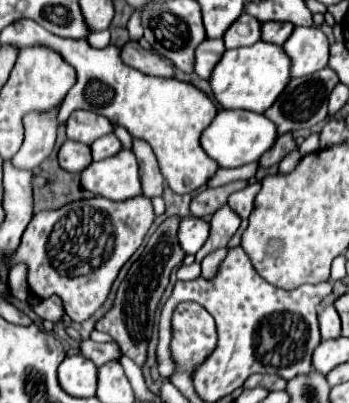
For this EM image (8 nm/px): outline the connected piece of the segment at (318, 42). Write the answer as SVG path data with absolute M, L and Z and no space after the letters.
M296 27L282 45L290 57L290 77L306 77L328 65L328 39L318 27Z

